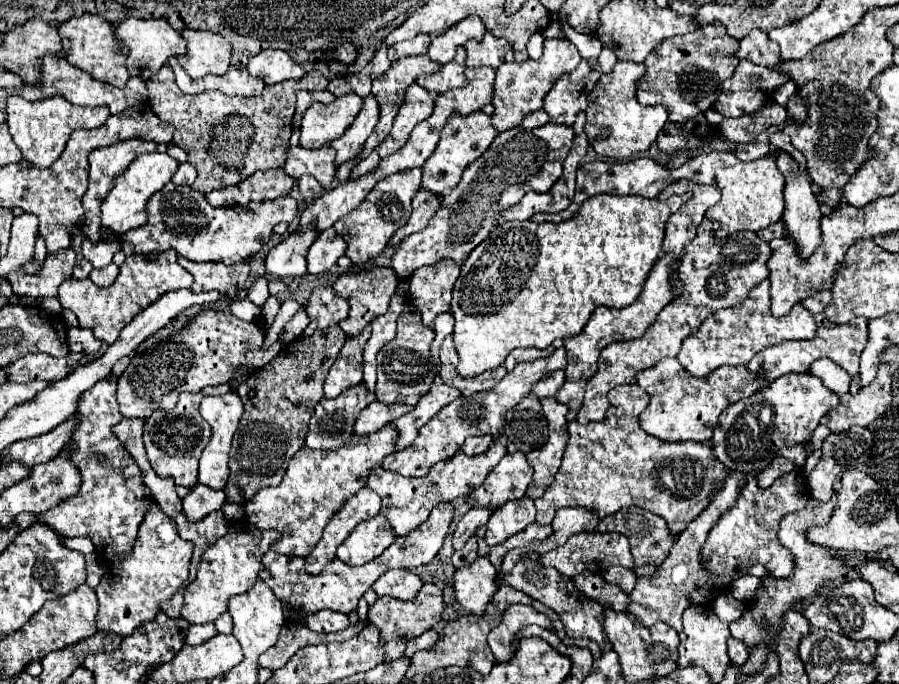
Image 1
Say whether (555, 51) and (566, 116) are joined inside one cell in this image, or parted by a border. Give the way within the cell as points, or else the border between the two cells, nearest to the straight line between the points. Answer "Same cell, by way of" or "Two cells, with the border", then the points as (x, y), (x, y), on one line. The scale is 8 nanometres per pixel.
Two cells, with the border (543, 110), (544, 97), (548, 94), (548, 91), (552, 89), (554, 83), (562, 75), (574, 71), (574, 69), (580, 64), (580, 61), (583, 59)

